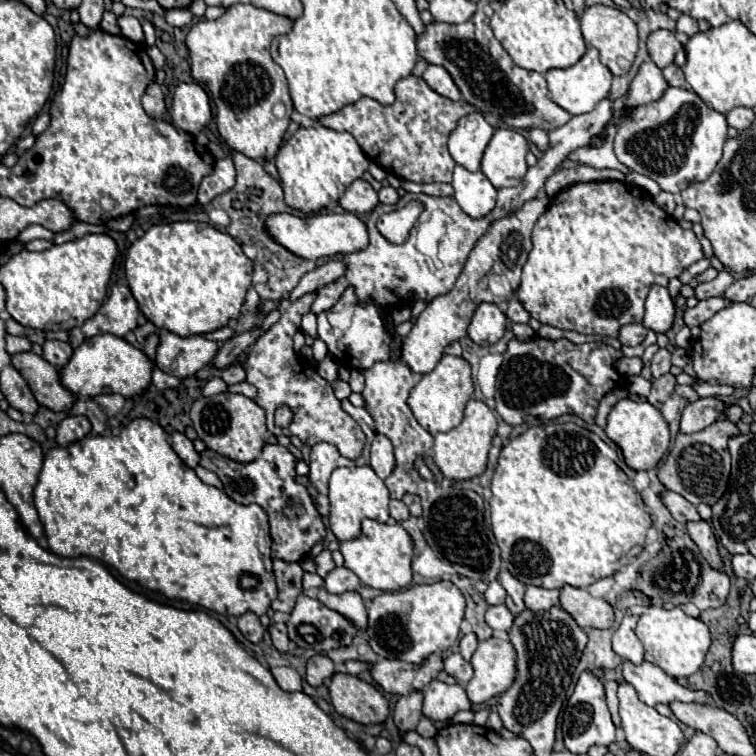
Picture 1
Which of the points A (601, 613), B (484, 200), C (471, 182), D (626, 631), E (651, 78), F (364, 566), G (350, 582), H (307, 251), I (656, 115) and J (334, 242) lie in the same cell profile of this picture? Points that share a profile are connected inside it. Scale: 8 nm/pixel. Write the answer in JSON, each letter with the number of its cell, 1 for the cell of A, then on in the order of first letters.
{"A":1,"B":2,"C":2,"D":3,"E":4,"F":5,"G":6,"H":7,"I":8,"J":7}

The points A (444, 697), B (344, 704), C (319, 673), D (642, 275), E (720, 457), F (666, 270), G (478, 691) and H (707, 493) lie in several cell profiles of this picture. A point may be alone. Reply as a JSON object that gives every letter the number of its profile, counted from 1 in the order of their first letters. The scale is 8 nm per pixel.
{"A":1,"B":2,"C":3,"D":4,"E":5,"F":4,"G":6,"H":5}

